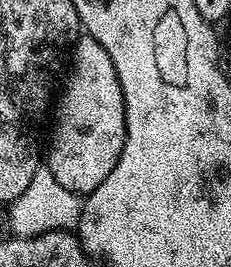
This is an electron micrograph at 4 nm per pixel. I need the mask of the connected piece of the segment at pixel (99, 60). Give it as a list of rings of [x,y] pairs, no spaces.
[[[87,36],[77,37],[70,50],[72,67],[68,70],[68,79],[64,82],[64,91],[59,91],[54,102],[56,123],[52,126],[52,143],[46,146],[46,167],[53,173],[58,184],[79,196],[87,196],[114,172],[118,164],[118,156],[122,152],[122,144],[126,136],[126,120],[124,119],[124,97],[118,80],[118,72],[114,72],[114,60],[110,60],[110,52],[98,44],[98,40]]]

